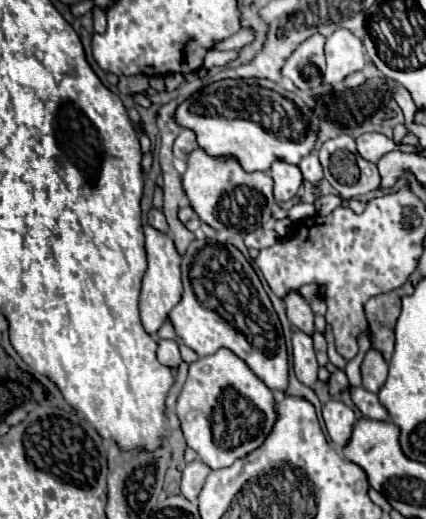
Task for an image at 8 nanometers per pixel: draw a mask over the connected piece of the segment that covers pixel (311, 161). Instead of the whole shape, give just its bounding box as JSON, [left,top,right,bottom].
[299,154,323,184]

